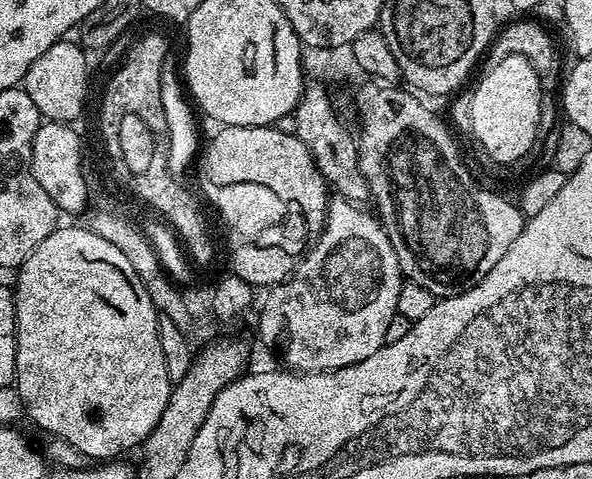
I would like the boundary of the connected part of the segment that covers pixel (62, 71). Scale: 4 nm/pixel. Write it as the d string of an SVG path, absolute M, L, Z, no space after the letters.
M59 41L44 49L44 53L32 61L32 69L28 69L24 80L24 89L28 97L32 97L32 105L36 105L43 120L51 123L73 124L86 107L86 82L90 79L90 71L86 68L88 55L77 42L66 42L70 41Z

